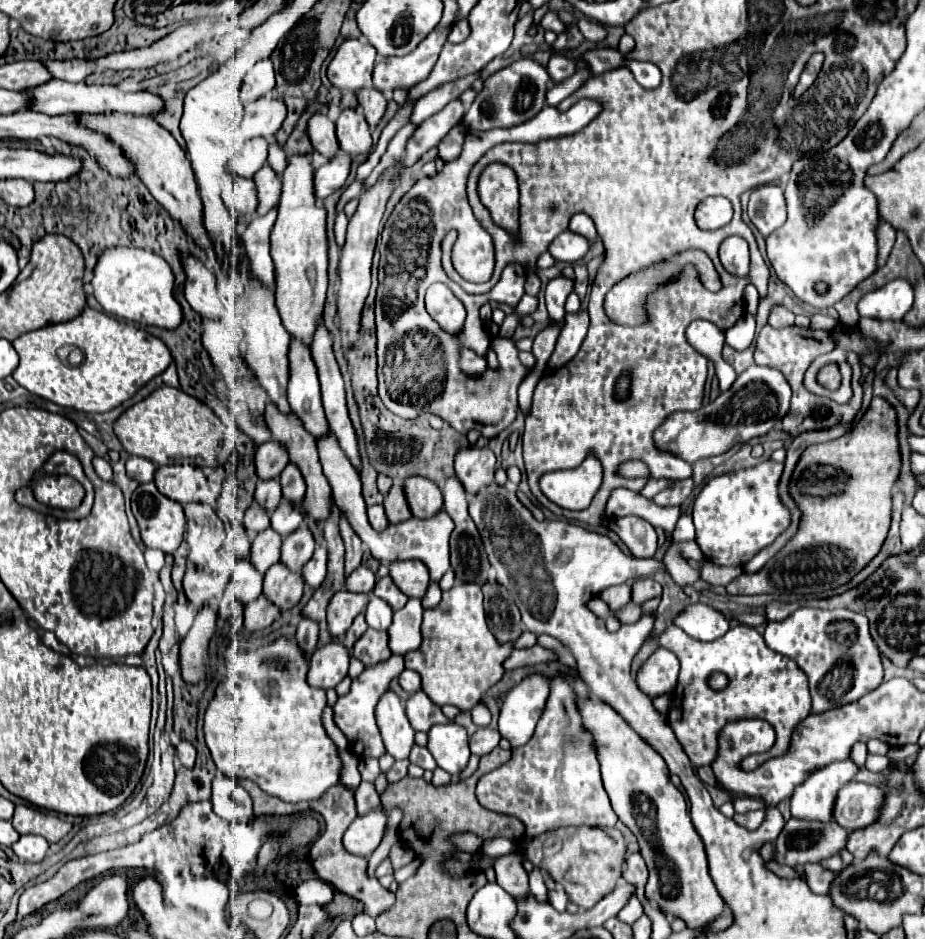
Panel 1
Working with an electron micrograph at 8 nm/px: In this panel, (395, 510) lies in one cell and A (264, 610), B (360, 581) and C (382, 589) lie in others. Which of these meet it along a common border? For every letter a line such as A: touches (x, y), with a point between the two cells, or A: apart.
A: apart
B: apart
C: apart

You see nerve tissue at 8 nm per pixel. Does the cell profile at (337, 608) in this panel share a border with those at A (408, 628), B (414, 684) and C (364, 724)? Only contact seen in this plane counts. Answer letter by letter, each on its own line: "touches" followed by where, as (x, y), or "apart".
A: apart
B: apart
C: apart

